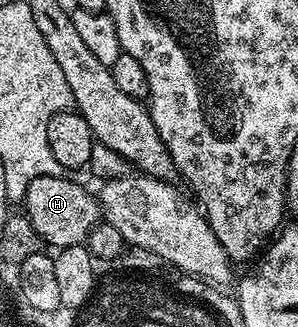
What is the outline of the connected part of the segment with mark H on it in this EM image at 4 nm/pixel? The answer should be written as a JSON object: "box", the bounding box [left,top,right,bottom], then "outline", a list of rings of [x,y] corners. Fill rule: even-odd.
{"box":[26,175,101,249],"outline":[[[59,175],[37,177],[37,181],[33,181],[27,190],[26,217],[48,248],[62,249],[86,244],[89,233],[100,222],[101,208],[98,198],[92,192],[90,195],[81,184],[74,183],[71,179],[74,178]]]}

